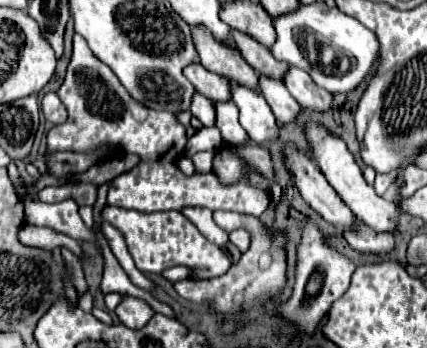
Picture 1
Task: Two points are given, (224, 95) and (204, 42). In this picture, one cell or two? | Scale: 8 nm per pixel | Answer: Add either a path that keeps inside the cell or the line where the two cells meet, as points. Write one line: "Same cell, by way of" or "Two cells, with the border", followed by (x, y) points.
Two cells, with the border (199, 62), (206, 69), (208, 69), (208, 71), (218, 73), (218, 75), (222, 75), (222, 77), (225, 77), (227, 80), (230, 80), (231, 82)

